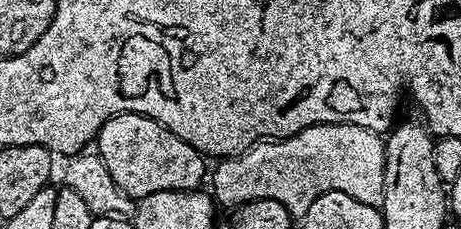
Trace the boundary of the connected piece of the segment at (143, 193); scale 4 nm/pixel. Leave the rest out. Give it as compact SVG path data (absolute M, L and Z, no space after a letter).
M126 111L107 119L99 130L98 143L97 154L105 161L109 177L117 181L121 193L136 201L162 191L196 190L209 171L208 160L193 145L181 141L177 133L165 129L156 119L137 113Z

